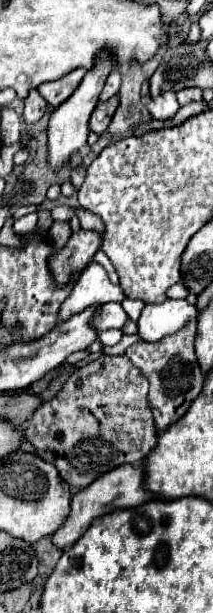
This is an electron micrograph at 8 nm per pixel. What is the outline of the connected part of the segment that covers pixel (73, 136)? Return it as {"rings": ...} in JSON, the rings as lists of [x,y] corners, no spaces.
{"rings":[[[100,55],[100,59],[96,61],[96,71],[86,73],[84,79],[80,81],[78,91],[72,93],[72,99],[68,99],[68,103],[62,103],[50,115],[50,125],[48,125],[48,167],[52,171],[58,171],[64,165],[70,165],[72,155],[76,151],[80,151],[82,147],[86,147],[88,133],[90,133],[88,121],[90,121],[90,115],[92,115],[94,107],[98,105],[98,95],[104,87],[104,79],[110,73],[112,73],[112,59],[108,59],[108,55]]]}

